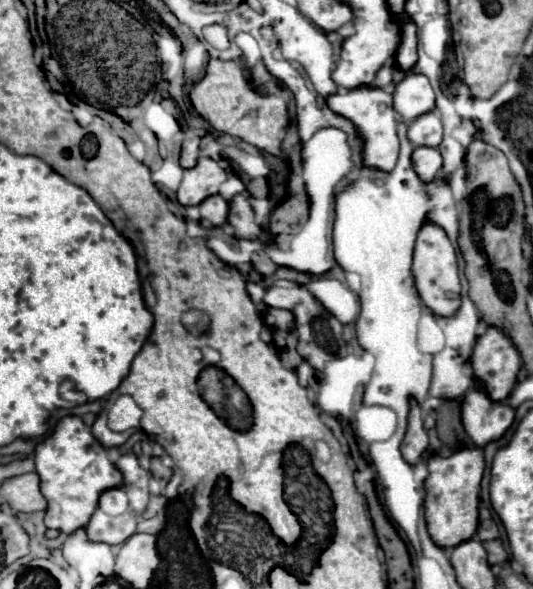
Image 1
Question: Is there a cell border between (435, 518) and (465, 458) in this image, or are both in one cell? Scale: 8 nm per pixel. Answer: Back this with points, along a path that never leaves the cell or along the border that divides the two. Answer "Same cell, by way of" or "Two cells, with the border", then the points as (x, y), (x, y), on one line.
Same cell, by way of (445, 494), (452, 484)

